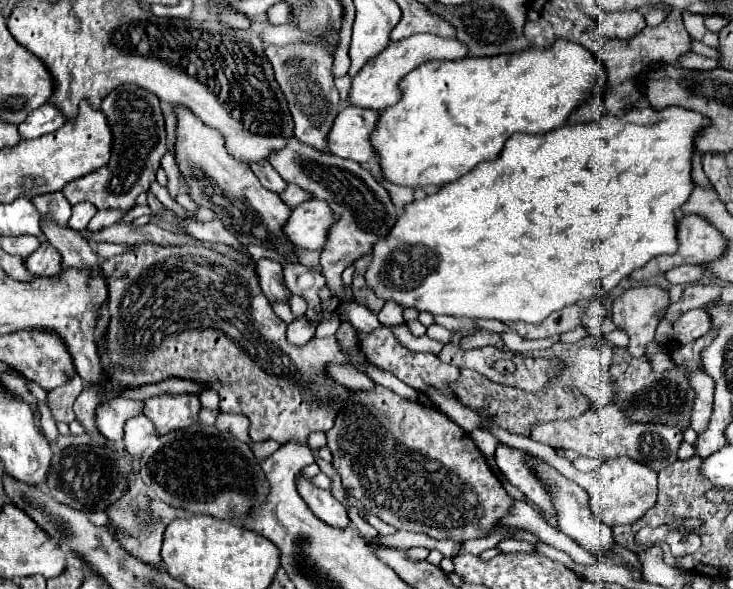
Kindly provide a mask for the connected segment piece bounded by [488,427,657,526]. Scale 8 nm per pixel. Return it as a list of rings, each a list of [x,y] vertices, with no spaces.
[[[489,428],[488,430],[495,438],[499,438],[503,444],[509,444],[509,446],[515,446],[515,448],[521,448],[521,450],[527,450],[535,456],[541,456],[547,464],[555,466],[565,478],[573,480],[575,484],[579,484],[587,496],[589,496],[589,508],[591,512],[601,520],[605,522],[607,526],[617,526],[617,524],[633,524],[637,522],[655,502],[657,502],[657,472],[641,462],[635,462],[633,458],[627,458],[627,456],[619,456],[619,458],[609,458],[605,462],[601,462],[599,468],[595,468],[593,472],[579,472],[571,466],[571,462],[563,456],[559,456],[551,446],[545,446],[545,444],[537,444],[533,442],[531,438],[525,438],[525,436],[513,436],[513,434],[507,434],[506,430],[501,428]]]

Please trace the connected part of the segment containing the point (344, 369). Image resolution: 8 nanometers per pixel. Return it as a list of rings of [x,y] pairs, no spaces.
[[[331,364],[327,368],[327,376],[337,382],[337,384],[343,384],[351,390],[371,390],[375,384],[369,376],[365,376],[363,372],[359,372],[357,368],[353,366],[343,366],[343,364]]]

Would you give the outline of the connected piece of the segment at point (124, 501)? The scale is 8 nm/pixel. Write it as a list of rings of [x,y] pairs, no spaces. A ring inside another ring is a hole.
[[[129,492],[109,508],[109,518],[115,522],[117,528],[129,528],[131,536],[117,534],[123,542],[123,548],[143,562],[151,566],[159,566],[159,550],[161,550],[161,536],[163,536],[163,522],[153,518],[149,512],[149,498],[137,496],[135,500],[129,498]]]

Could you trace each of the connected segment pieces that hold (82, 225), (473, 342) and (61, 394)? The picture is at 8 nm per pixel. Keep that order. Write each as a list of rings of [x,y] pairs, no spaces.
[[[81,202],[81,204],[75,204],[73,206],[73,214],[69,218],[69,228],[73,230],[85,230],[89,220],[95,216],[97,208],[93,208],[93,204],[89,202]]]
[[[479,330],[477,334],[473,336],[467,336],[461,340],[461,348],[465,350],[471,350],[475,346],[497,346],[497,348],[503,348],[503,340],[499,334],[493,334],[489,330]]]
[[[75,374],[75,376],[71,378],[71,382],[67,382],[65,386],[47,392],[49,408],[51,408],[53,418],[55,418],[57,422],[73,422],[73,420],[75,420],[73,402],[75,402],[77,396],[81,394],[81,388],[83,388],[83,380]]]

